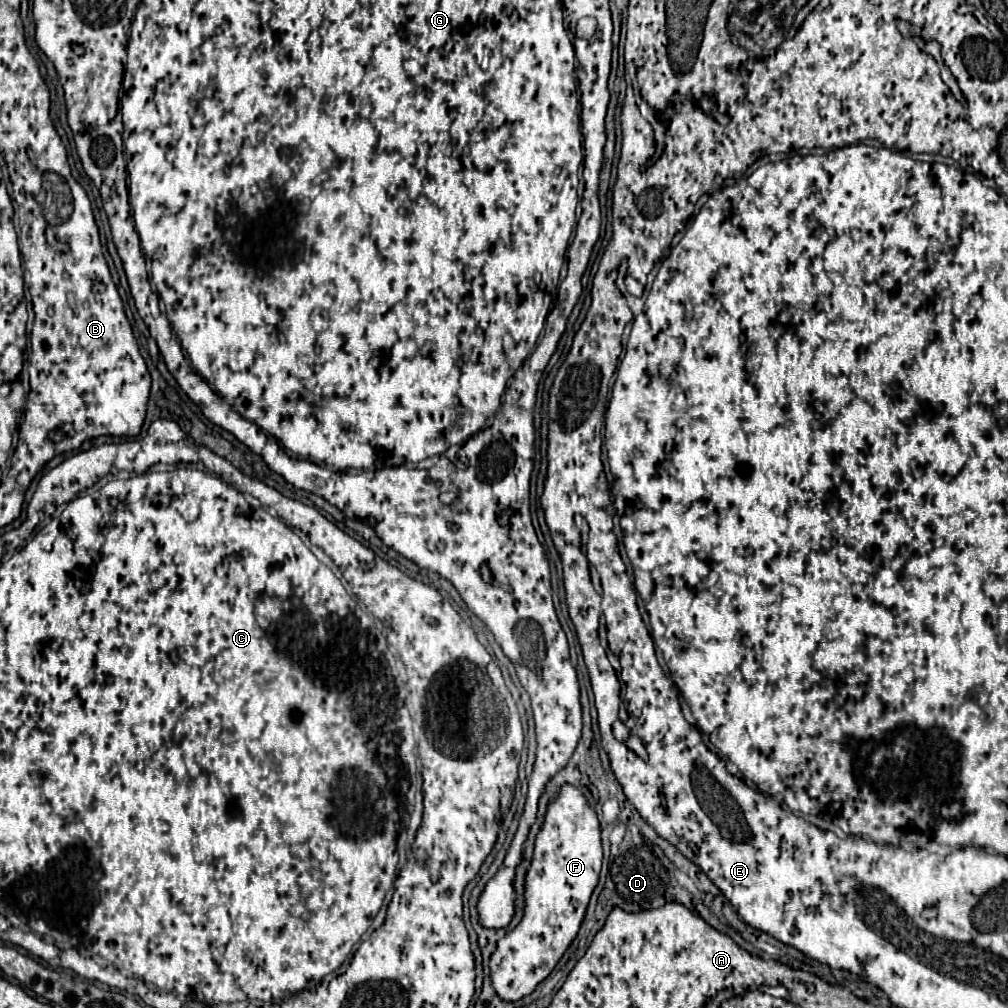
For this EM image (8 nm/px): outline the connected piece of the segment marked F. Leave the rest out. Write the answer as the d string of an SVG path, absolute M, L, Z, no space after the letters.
M564 783L556 797L548 803L542 827L536 835L532 867L524 877L524 915L516 929L508 931L496 945L496 951L490 955L490 981L496 995L502 1001L518 1001L530 995L540 981L544 981L556 963L562 959L570 943L576 939L580 923L584 919L590 895L598 885L602 865L601 827L596 817L596 811L586 801L584 793L572 783Z

